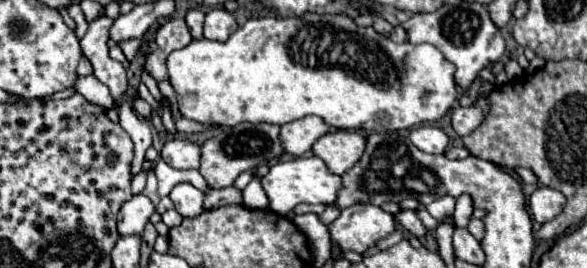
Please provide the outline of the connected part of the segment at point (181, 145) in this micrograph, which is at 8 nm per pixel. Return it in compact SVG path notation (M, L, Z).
M171 139L161 149L161 159L175 169L199 167L199 145L185 139Z

